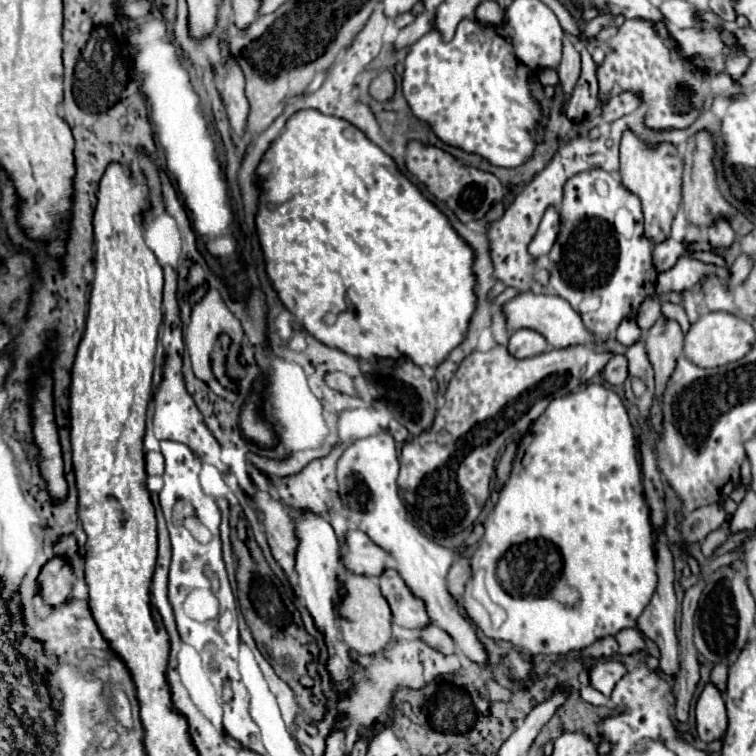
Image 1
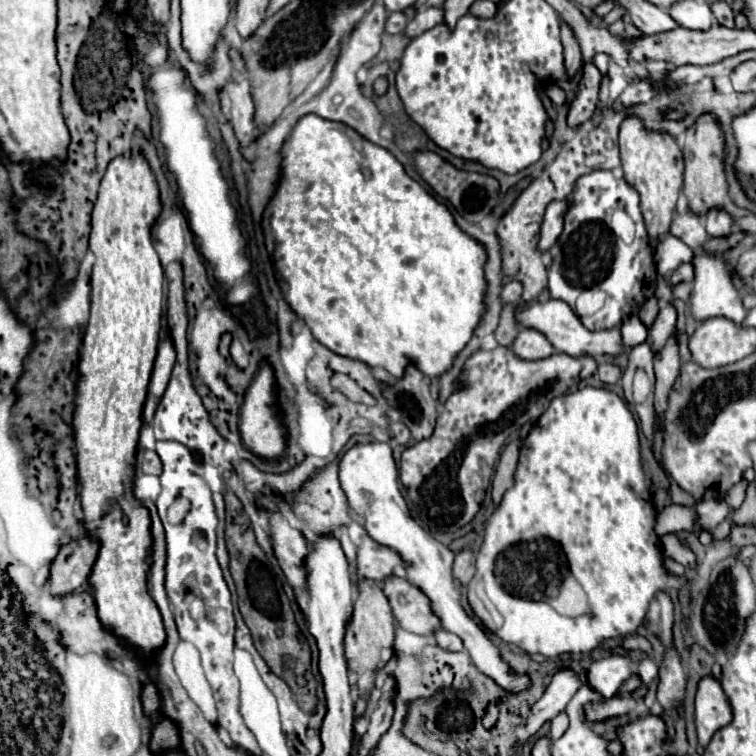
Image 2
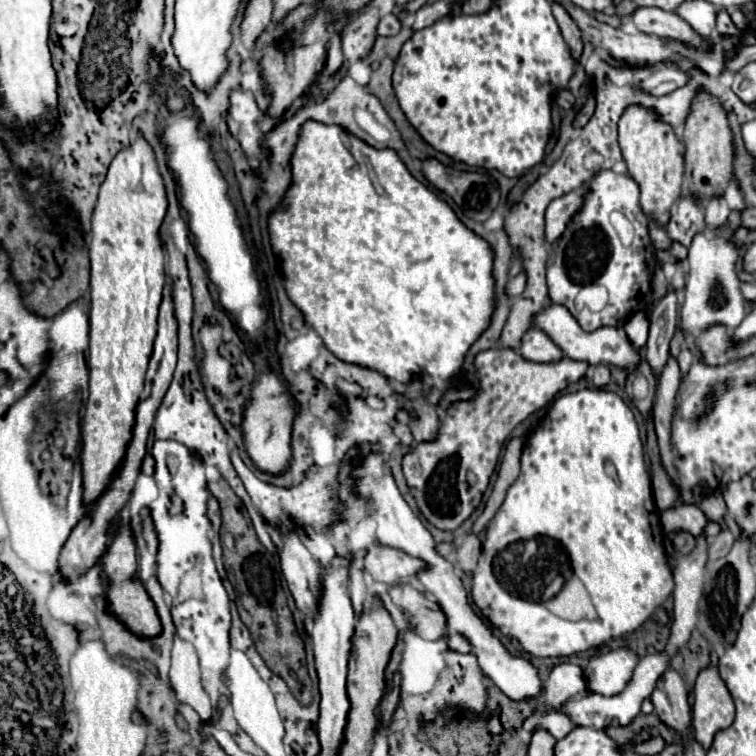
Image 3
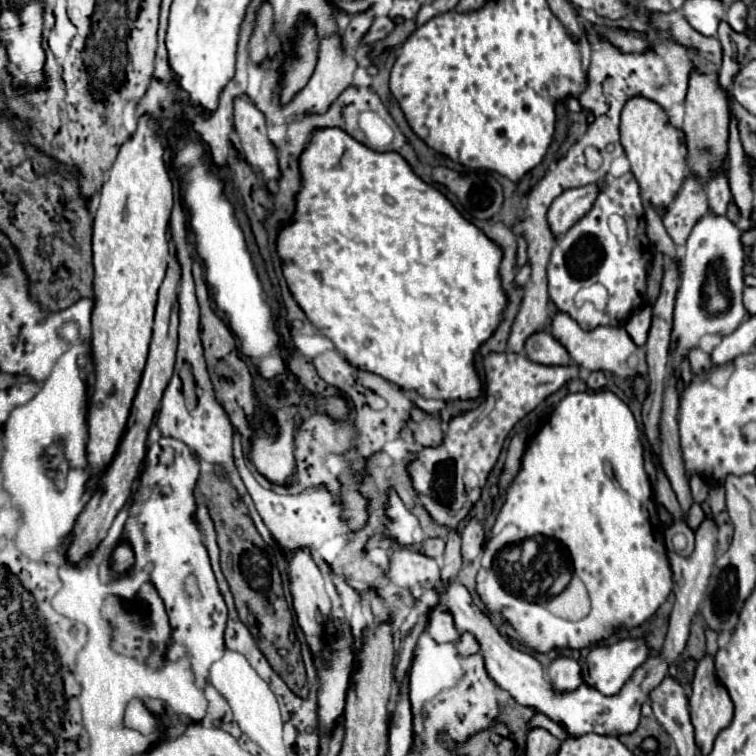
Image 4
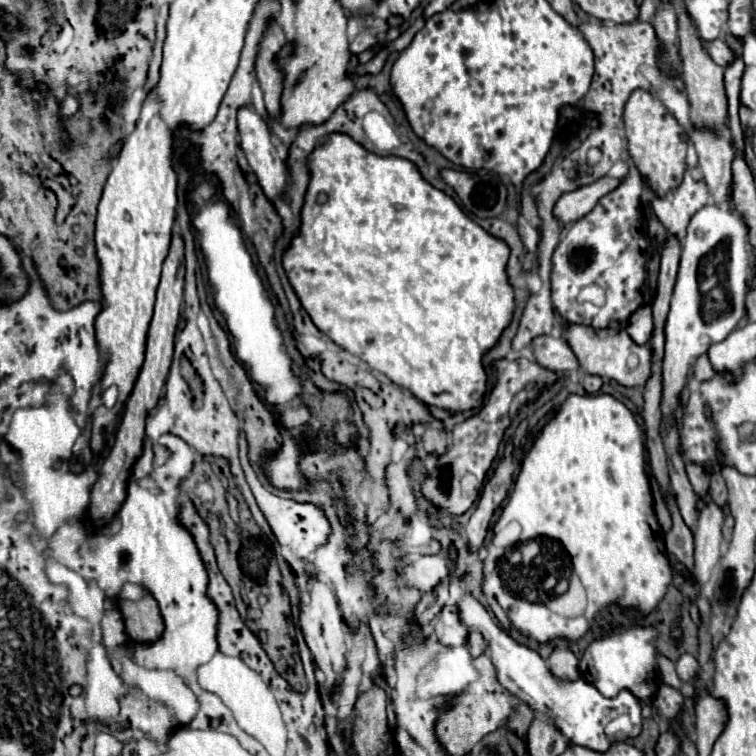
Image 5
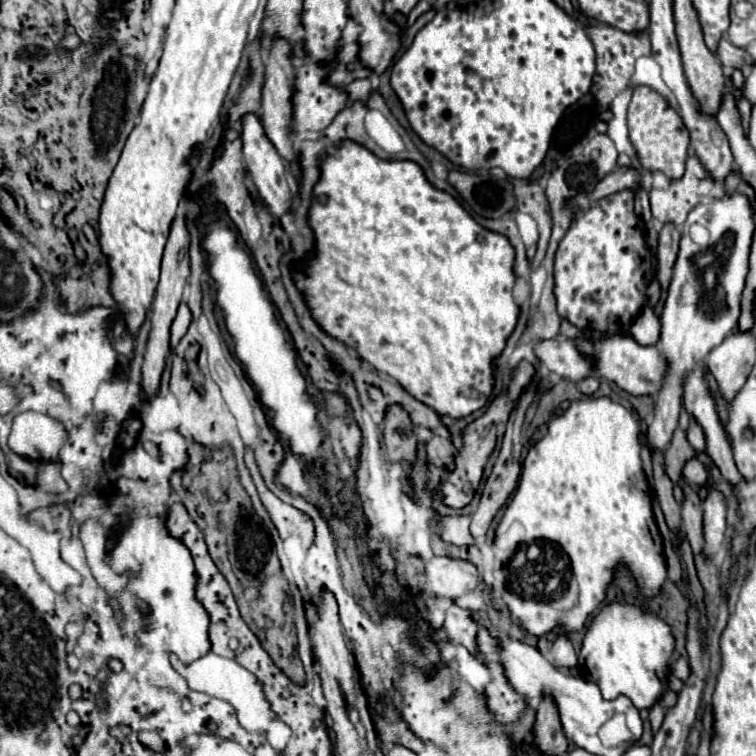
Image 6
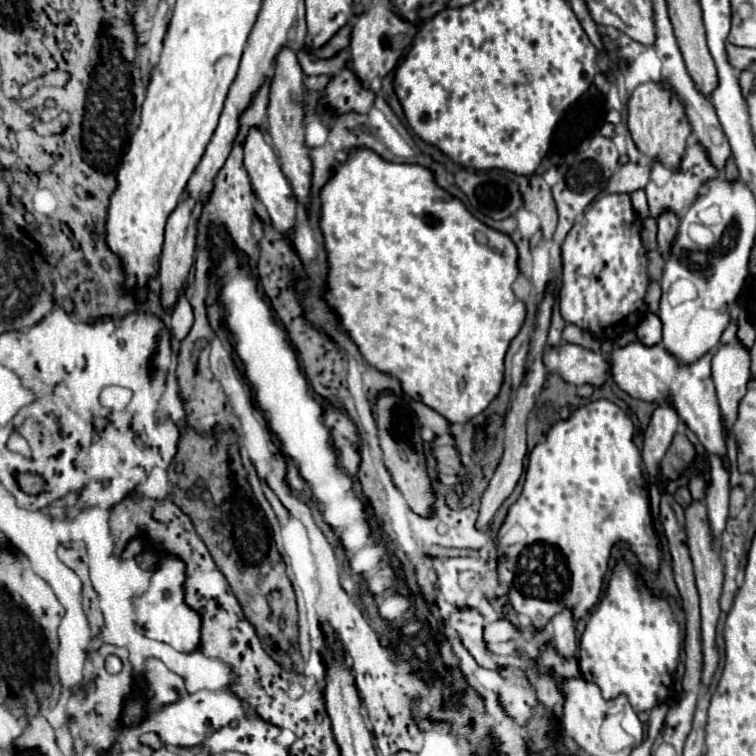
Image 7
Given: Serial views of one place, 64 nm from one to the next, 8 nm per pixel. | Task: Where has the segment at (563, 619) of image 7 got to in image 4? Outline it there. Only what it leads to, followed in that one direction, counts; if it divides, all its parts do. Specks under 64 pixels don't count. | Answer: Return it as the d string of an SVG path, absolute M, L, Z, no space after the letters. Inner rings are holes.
M556 658L548 666L548 680L552 680L556 692L572 692L582 684L580 664L572 658Z

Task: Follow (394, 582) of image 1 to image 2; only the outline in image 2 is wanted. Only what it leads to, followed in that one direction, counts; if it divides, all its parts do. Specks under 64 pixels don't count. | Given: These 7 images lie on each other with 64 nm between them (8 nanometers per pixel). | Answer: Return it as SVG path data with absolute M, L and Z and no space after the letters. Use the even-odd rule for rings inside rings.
M392 574L388 580L384 580L382 590L394 610L394 618L400 628L430 636L440 626L438 616L430 608L430 600L408 580Z

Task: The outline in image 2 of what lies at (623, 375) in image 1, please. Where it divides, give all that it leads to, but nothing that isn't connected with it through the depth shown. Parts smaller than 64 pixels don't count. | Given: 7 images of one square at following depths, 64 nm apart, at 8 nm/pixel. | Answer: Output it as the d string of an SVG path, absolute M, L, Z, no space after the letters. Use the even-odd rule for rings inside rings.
M600 364L598 366L598 378L604 382L604 384L616 384L620 378L622 378L622 370L616 366L616 364Z

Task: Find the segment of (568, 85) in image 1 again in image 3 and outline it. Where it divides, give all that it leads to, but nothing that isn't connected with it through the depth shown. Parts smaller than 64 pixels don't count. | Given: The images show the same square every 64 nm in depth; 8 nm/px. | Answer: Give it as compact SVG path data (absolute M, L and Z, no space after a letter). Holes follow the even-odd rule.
M552 4L552 12L554 12L556 22L560 24L560 32L562 32L564 42L568 44L568 48L572 52L572 58L578 60L582 54L582 34L578 30L578 26L574 24L574 20L568 16L568 12L560 4Z

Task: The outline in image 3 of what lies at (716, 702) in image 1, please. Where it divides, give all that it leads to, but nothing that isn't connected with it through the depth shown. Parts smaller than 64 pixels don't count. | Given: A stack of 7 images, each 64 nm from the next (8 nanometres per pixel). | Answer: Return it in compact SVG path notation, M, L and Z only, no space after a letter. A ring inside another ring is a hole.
M710 666L698 674L694 686L692 702L694 740L708 750L714 734L722 728L728 728L732 720L734 720L732 696L726 684L722 682L718 670Z

